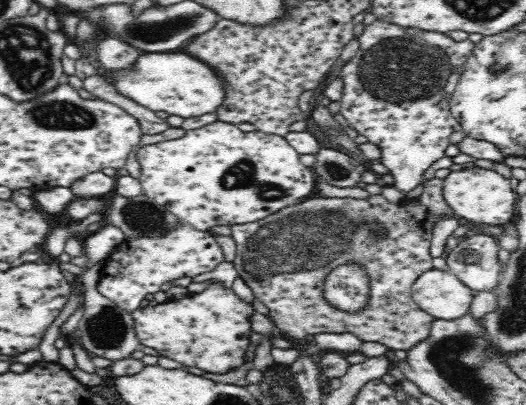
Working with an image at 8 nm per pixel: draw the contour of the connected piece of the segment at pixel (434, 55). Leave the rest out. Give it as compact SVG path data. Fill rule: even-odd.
M382 21L364 27L358 41L358 53L338 73L344 80L340 118L382 150L380 161L394 177L393 186L407 193L424 184L426 169L444 157L446 148L450 146L450 135L461 130L460 122L452 117L449 101L475 44L469 40L454 41L444 33L404 28Z

